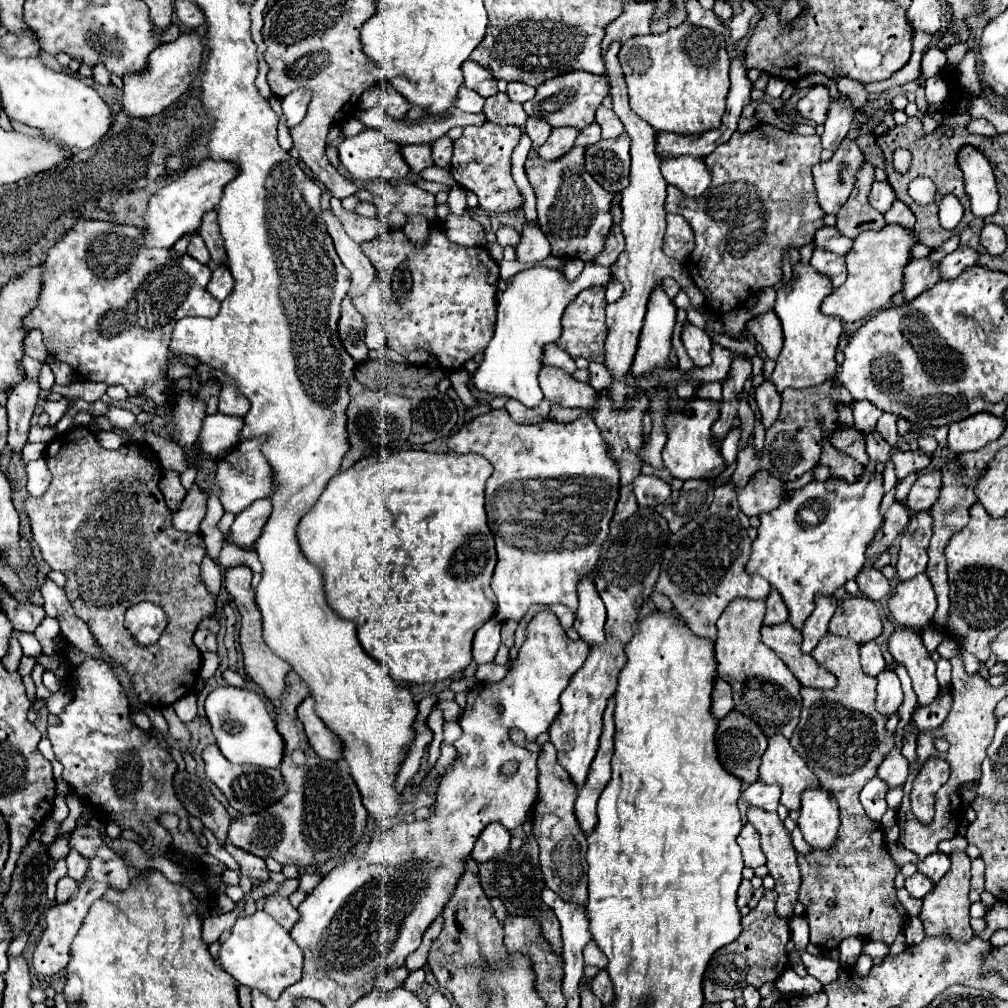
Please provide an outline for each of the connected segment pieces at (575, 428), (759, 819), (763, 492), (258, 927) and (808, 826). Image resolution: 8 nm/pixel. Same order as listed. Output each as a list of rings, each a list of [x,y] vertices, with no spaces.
[[[500,408],[462,426],[450,436],[448,448],[456,454],[480,454],[494,466],[494,472],[486,482],[486,516],[498,554],[498,564],[492,576],[492,590],[498,606],[494,618],[520,622],[532,604],[564,604],[576,612],[576,584],[596,566],[602,544],[610,534],[610,520],[620,490],[618,467],[608,454],[608,444],[592,416],[580,416],[570,424],[554,420],[518,424],[504,408]]]
[[[748,806],[746,810],[746,818],[748,822],[758,830],[760,834],[760,842],[762,842],[762,850],[766,854],[766,866],[770,876],[776,880],[776,892],[778,892],[778,900],[776,900],[776,914],[780,918],[790,918],[794,912],[794,902],[798,898],[798,888],[800,888],[800,870],[798,870],[798,862],[796,862],[796,852],[792,848],[790,842],[790,832],[784,828],[784,824],[780,822],[778,814],[770,814],[764,812],[756,806]]]
[[[758,470],[744,488],[736,488],[736,494],[740,510],[746,516],[758,516],[776,508],[786,490],[782,488],[782,482],[778,482],[774,476]]]
[[[264,910],[254,912],[252,916],[238,918],[232,934],[220,946],[220,966],[238,980],[238,984],[256,988],[268,998],[276,1000],[284,988],[298,982],[302,976],[302,952],[290,938],[290,934],[280,928],[280,924],[268,916]]]
[[[824,788],[804,790],[798,828],[814,850],[832,848],[840,828],[836,798]]]

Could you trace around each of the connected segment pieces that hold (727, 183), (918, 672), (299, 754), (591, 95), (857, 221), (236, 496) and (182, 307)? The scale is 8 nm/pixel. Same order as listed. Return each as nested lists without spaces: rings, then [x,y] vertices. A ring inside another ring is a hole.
[[[758,124],[750,132],[734,132],[732,138],[720,144],[714,152],[704,158],[712,170],[710,188],[696,198],[684,196],[676,186],[668,186],[666,212],[674,212],[686,218],[694,230],[696,248],[692,260],[688,260],[688,272],[694,284],[706,298],[706,308],[712,312],[730,312],[740,304],[748,302],[756,292],[776,286],[782,280],[782,256],[790,246],[804,246],[814,240],[816,230],[824,226],[824,210],[818,204],[812,166],[820,162],[820,136],[786,134],[778,126]],[[736,228],[736,238],[730,232]]]
[[[898,626],[888,640],[888,652],[908,670],[918,704],[930,704],[938,696],[940,686],[934,676],[936,664],[930,658],[930,652],[924,648],[920,634],[912,628]]]
[[[290,670],[288,676],[286,676],[286,690],[284,690],[282,706],[276,710],[276,728],[284,736],[284,744],[286,744],[284,760],[282,760],[282,766],[280,766],[280,772],[284,776],[286,794],[278,802],[268,806],[266,814],[242,814],[240,818],[232,820],[230,832],[228,832],[228,844],[238,846],[238,848],[242,848],[242,850],[246,850],[246,852],[250,852],[258,858],[264,858],[264,860],[274,858],[282,866],[294,864],[298,868],[320,866],[320,864],[326,864],[328,860],[350,856],[364,836],[366,818],[368,818],[368,812],[366,812],[366,808],[362,806],[362,800],[360,800],[360,792],[358,792],[348,768],[338,764],[338,762],[320,758],[310,748],[308,740],[304,738],[304,728],[296,718],[296,708],[306,696],[310,696],[308,686],[300,680],[300,676],[296,672]]]
[[[568,72],[564,76],[556,76],[540,84],[540,88],[536,88],[536,96],[524,102],[524,110],[528,116],[544,116],[544,120],[548,120],[552,128],[576,126],[582,130],[594,122],[594,112],[608,96],[608,92],[610,86],[604,76],[596,76],[588,72]]]
[[[864,162],[860,166],[860,172],[856,172],[856,182],[850,198],[838,212],[836,228],[848,238],[856,238],[864,226],[868,226],[870,230],[880,230],[882,226],[886,226],[884,216],[868,204],[868,192],[872,182],[874,166],[870,162]]]
[[[264,436],[244,440],[224,460],[220,460],[216,482],[220,486],[220,502],[222,502],[226,512],[238,514],[240,510],[248,508],[254,500],[272,496],[272,492],[276,488],[276,482],[274,482],[272,466],[268,464],[268,460],[264,458],[264,454],[260,450],[262,444],[264,444]]]
[[[80,220],[76,222],[48,252],[46,258],[46,272],[44,272],[44,286],[38,298],[36,308],[32,310],[32,314],[28,314],[28,318],[24,320],[24,326],[28,330],[38,328],[44,334],[44,346],[46,350],[60,362],[66,362],[82,380],[90,380],[90,382],[104,382],[104,384],[120,384],[124,386],[130,394],[140,394],[140,388],[144,388],[144,382],[148,380],[158,380],[162,374],[166,374],[168,370],[168,362],[172,356],[170,352],[170,334],[172,328],[176,324],[176,320],[184,318],[184,316],[216,316],[220,302],[216,298],[212,298],[212,294],[206,290],[206,284],[210,282],[212,270],[208,266],[202,266],[198,260],[194,260],[188,254],[176,254],[174,248],[148,248],[142,244],[144,242],[144,232],[142,228],[136,226],[120,226],[114,222],[104,222],[104,220]]]

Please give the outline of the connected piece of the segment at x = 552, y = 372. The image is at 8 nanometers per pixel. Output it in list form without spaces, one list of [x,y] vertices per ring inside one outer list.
[[[544,366],[540,372],[540,388],[546,400],[564,408],[578,408],[582,412],[590,412],[596,406],[596,392],[592,390],[592,386],[574,380],[560,368]]]

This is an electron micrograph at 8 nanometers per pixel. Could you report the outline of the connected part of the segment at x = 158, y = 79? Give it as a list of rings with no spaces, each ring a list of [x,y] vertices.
[[[206,24],[192,30],[190,34],[182,34],[178,40],[158,46],[148,60],[148,68],[140,74],[124,76],[124,112],[130,116],[154,116],[176,102],[196,78],[202,66],[202,36],[206,34]]]

